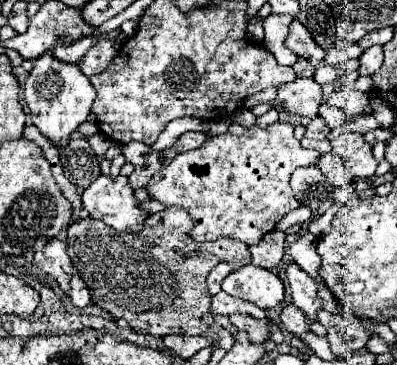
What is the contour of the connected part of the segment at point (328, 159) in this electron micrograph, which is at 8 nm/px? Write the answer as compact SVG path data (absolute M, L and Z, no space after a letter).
M330 153L322 155L320 161L318 161L318 169L324 173L324 177L334 185L334 187L340 187L346 183L346 169L342 165L342 161Z

